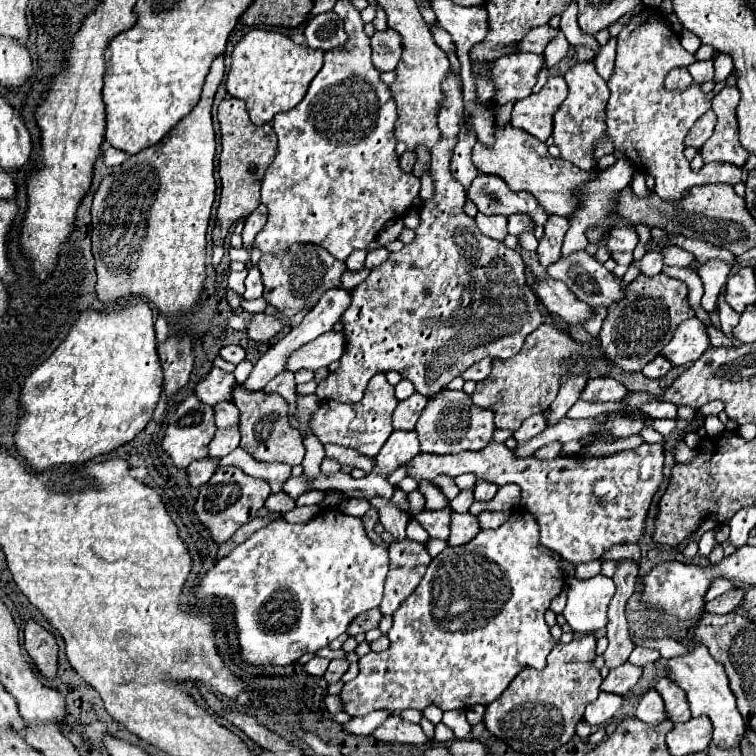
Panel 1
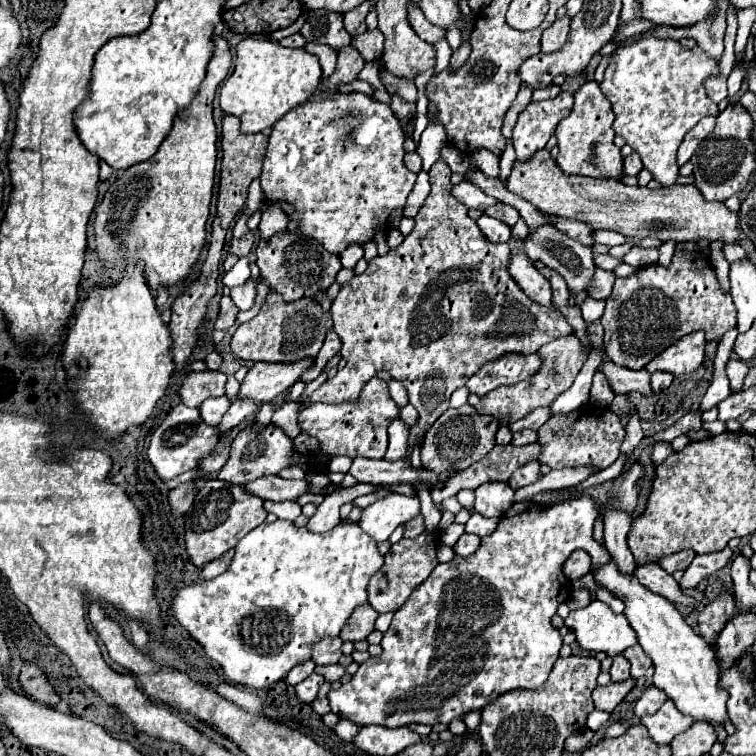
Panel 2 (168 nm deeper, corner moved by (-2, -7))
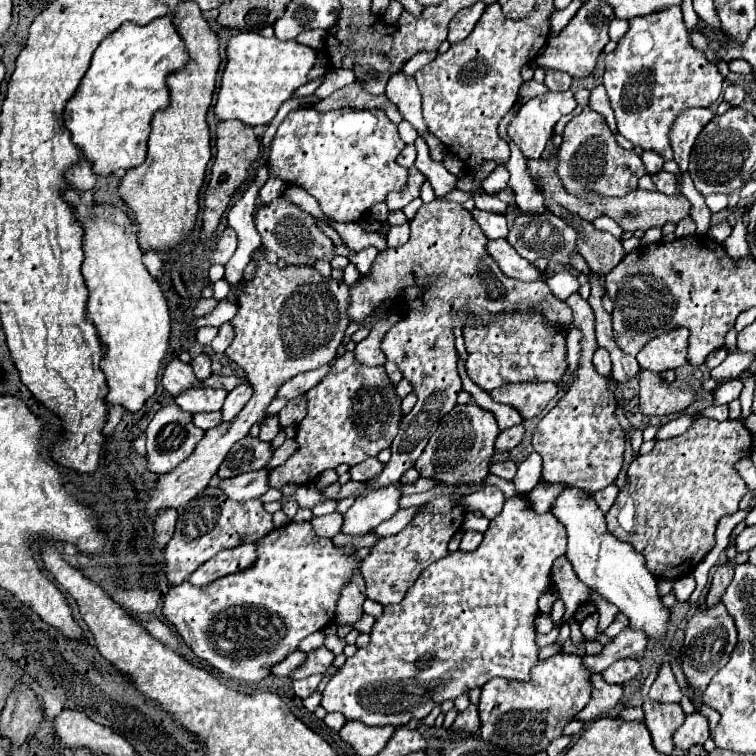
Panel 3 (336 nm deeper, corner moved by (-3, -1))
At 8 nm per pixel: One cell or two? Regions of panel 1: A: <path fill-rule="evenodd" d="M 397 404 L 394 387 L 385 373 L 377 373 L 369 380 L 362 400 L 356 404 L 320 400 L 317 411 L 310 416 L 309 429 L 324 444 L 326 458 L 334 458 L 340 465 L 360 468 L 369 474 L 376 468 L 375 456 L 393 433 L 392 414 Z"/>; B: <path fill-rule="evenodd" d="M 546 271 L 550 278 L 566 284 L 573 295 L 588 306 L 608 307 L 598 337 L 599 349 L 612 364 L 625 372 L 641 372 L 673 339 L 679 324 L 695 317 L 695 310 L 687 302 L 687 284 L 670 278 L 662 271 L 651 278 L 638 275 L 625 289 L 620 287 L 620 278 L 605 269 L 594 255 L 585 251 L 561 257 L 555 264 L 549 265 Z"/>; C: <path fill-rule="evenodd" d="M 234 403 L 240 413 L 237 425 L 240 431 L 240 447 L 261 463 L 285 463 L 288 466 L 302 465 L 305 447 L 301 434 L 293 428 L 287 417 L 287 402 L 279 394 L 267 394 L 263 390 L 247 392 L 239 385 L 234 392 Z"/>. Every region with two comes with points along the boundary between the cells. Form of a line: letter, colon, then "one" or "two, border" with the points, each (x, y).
A: two, border (324, 445), (326, 443), (343, 445), (356, 449), (361, 454), (374, 457)
B: two, border (627, 289), (622, 298), (608, 307)
C: one

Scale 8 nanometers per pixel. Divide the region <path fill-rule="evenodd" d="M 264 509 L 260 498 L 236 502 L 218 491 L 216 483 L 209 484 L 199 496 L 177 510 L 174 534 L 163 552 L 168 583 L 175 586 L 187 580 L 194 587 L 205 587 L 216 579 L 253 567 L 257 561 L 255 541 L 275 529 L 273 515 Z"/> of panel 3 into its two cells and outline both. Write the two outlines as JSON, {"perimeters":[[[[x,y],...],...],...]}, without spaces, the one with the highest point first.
{"perimeters":[[[[211,483],[200,493],[177,510],[178,520],[174,534],[165,545],[164,571],[171,586],[180,585],[196,571],[200,565],[220,554],[243,544],[250,544],[268,535],[275,529],[273,515],[264,510],[263,501],[259,499],[236,502],[229,500],[218,491],[216,483]]],[[[256,543],[243,544],[230,550],[224,550],[209,559],[192,572],[187,581],[194,587],[205,587],[212,584],[216,579],[253,567],[256,561]]]]}

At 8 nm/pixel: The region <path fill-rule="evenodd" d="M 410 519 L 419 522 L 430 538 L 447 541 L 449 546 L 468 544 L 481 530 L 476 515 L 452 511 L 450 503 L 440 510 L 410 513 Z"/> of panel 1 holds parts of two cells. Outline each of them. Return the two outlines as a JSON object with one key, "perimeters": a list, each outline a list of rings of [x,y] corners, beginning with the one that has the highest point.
{"perimeters":[[[[450,503],[440,510],[422,509],[421,512],[410,513],[410,519],[416,520],[433,539],[446,541],[450,536]]],[[[452,511],[450,517],[450,536],[446,540],[449,546],[468,544],[481,530],[476,515],[469,512],[459,513]]]]}

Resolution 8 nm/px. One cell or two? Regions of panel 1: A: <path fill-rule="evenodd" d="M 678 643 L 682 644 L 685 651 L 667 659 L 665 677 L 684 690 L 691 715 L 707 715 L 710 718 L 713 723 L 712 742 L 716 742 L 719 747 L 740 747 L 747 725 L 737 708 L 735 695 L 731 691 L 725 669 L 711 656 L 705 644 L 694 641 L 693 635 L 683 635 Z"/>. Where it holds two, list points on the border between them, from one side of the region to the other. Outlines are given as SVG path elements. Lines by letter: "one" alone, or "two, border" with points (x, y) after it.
A: one

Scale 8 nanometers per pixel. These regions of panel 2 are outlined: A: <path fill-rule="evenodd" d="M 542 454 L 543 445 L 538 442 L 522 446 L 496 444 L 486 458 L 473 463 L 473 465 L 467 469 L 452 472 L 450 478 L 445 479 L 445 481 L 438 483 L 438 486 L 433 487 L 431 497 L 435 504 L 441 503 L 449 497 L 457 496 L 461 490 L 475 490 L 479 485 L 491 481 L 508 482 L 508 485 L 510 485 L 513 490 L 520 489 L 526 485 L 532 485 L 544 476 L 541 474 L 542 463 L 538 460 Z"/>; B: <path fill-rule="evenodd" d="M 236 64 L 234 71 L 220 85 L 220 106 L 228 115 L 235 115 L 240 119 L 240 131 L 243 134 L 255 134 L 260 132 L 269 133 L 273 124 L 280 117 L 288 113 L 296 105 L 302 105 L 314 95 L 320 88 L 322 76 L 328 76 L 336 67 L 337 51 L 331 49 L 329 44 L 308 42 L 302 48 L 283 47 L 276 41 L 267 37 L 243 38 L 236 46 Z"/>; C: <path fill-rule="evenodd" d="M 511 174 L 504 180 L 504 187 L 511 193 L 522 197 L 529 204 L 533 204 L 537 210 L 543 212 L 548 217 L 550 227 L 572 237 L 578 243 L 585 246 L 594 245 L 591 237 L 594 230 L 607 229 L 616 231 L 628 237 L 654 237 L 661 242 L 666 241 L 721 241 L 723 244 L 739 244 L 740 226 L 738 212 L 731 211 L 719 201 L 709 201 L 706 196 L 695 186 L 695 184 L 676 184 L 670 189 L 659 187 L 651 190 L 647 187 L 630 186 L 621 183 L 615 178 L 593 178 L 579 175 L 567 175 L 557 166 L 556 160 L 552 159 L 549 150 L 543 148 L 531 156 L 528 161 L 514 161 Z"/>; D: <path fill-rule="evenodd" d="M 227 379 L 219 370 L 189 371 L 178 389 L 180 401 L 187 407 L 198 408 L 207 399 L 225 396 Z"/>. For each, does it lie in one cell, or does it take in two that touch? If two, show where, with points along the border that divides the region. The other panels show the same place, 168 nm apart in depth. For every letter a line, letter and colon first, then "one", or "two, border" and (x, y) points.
A: two, border (537, 460), (529, 460), (520, 466), (510, 476), (508, 482)
B: two, border (302, 47), (318, 58), (323, 75)
C: two, border (548, 217), (554, 215), (582, 221), (594, 229)
D: one

